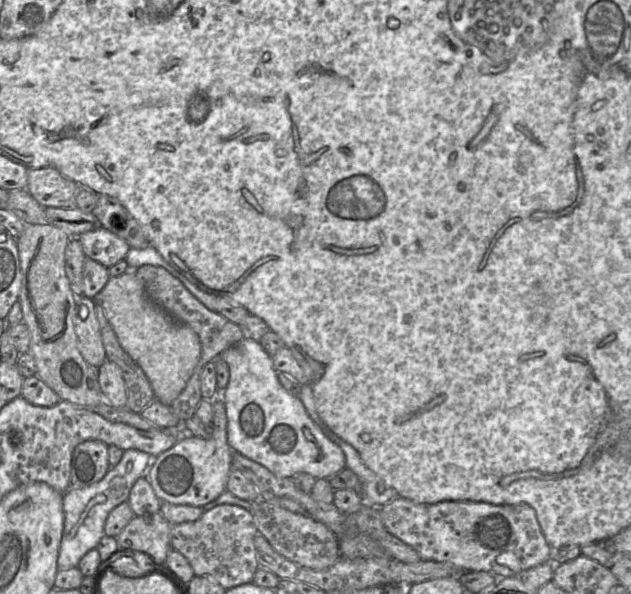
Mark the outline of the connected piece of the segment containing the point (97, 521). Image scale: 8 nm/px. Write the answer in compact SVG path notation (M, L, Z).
M136 449L123 450L119 463L110 467L100 481L84 488L69 488L63 494L64 529L57 560L58 571L78 567L81 558L97 548L105 535L105 522L110 511L128 501L132 486L137 479L146 475L156 457Z

